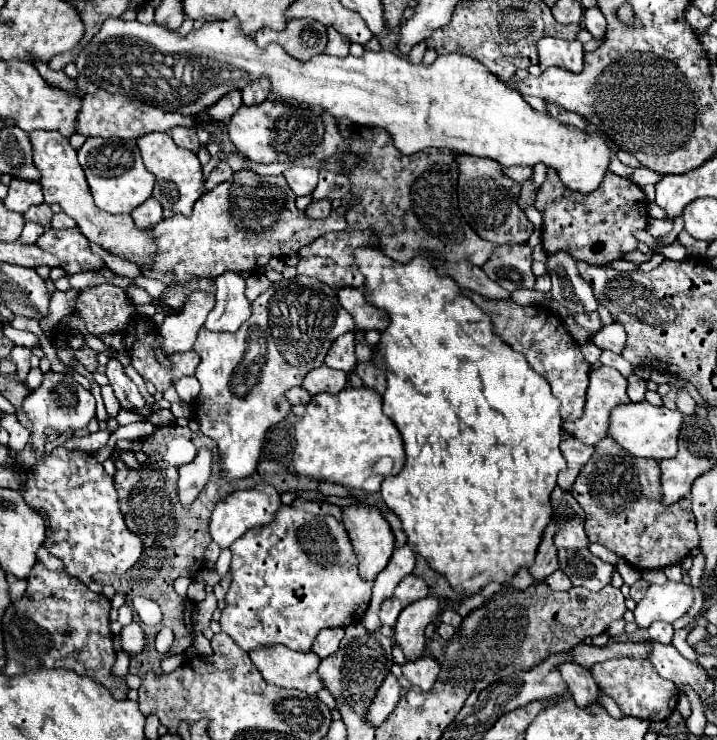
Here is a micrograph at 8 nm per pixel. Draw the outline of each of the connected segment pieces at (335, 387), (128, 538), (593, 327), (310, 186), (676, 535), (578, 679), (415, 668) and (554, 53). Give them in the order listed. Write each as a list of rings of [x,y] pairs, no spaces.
[[[321,365],[317,369],[313,369],[311,373],[307,373],[307,377],[303,379],[303,387],[311,393],[339,393],[347,387],[347,373],[339,371],[339,369],[331,369],[327,365]]]
[[[65,447],[53,449],[49,459],[31,469],[23,497],[29,507],[33,507],[35,511],[45,509],[45,513],[49,515],[55,535],[45,539],[45,547],[51,555],[59,557],[65,563],[67,573],[77,577],[79,581],[89,583],[91,577],[99,571],[121,575],[139,561],[143,543],[139,537],[127,531],[117,505],[115,483],[91,453],[67,451]]]
[[[575,313],[573,317],[575,317],[575,321],[577,321],[581,327],[585,327],[591,335],[601,329],[601,321],[599,321],[599,315],[597,315],[597,313]]]
[[[291,167],[283,173],[295,195],[311,195],[317,187],[319,169],[313,167]]]
[[[605,437],[595,445],[591,461],[583,465],[571,489],[585,511],[585,533],[589,541],[611,549],[637,569],[663,569],[681,563],[699,545],[695,515],[687,499],[671,507],[659,503],[659,477],[657,461],[631,457],[613,437]]]
[[[563,661],[557,665],[557,669],[579,707],[587,707],[589,703],[597,701],[599,687],[595,685],[595,681],[591,677],[591,669],[581,667],[575,661]]]
[[[425,655],[419,661],[409,661],[407,665],[403,665],[403,675],[413,681],[413,685],[417,685],[421,691],[431,691],[437,675],[441,671],[441,665],[437,659]]]
[[[543,39],[537,43],[539,67],[563,67],[573,73],[583,71],[583,45],[581,41],[563,41],[563,39]]]

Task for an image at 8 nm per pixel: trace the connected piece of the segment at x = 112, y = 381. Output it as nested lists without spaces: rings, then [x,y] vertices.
[[[109,359],[107,363],[107,371],[105,371],[109,385],[115,391],[115,397],[119,399],[121,407],[125,409],[135,409],[135,407],[143,407],[145,405],[145,397],[139,393],[137,385],[131,381],[131,377],[123,371],[121,363],[117,359]]]

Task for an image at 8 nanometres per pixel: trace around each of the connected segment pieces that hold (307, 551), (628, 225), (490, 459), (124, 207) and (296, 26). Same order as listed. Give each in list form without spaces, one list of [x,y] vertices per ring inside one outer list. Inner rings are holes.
[[[299,499],[291,505],[281,505],[273,523],[269,525],[263,525],[263,527],[253,527],[249,529],[249,533],[245,533],[241,539],[237,539],[231,547],[231,553],[233,553],[233,561],[231,561],[231,587],[225,595],[225,609],[221,611],[221,629],[233,637],[237,641],[237,645],[243,649],[243,651],[251,651],[259,645],[275,645],[275,643],[281,643],[281,645],[287,645],[289,649],[295,649],[295,651],[311,651],[311,645],[317,637],[317,633],[323,629],[323,627],[347,627],[351,623],[357,623],[363,613],[367,611],[369,607],[369,599],[371,599],[371,587],[373,583],[369,581],[363,581],[357,573],[357,555],[353,551],[353,545],[351,545],[351,539],[347,535],[347,529],[343,525],[343,509],[333,505],[333,513],[317,513],[313,511],[313,507],[305,505],[305,499]]]
[[[549,169],[545,183],[537,193],[535,209],[543,215],[541,237],[545,251],[555,253],[565,249],[577,261],[585,261],[589,265],[611,265],[613,261],[623,259],[623,255],[637,251],[639,241],[635,231],[645,229],[649,223],[643,189],[615,173],[607,173],[607,177],[603,177],[603,185],[599,185],[595,193],[581,195],[569,191],[563,181],[559,181],[555,169]]]
[[[357,247],[357,251],[353,253],[353,269],[365,277],[367,303],[377,305],[379,309],[387,311],[387,315],[389,315],[389,327],[381,333],[381,339],[377,345],[377,355],[379,355],[377,367],[385,373],[385,379],[387,379],[387,389],[383,395],[383,413],[397,425],[397,429],[403,437],[403,443],[405,443],[407,459],[405,459],[405,465],[399,475],[385,477],[385,481],[381,485],[383,501],[401,519],[403,531],[409,537],[407,543],[411,547],[415,547],[415,551],[427,559],[431,569],[445,575],[447,581],[451,583],[451,587],[455,587],[457,591],[473,595],[477,591],[481,591],[481,587],[487,585],[489,581],[503,583],[503,581],[511,579],[519,567],[529,567],[535,559],[543,529],[551,521],[549,495],[551,495],[553,487],[557,485],[557,473],[561,469],[565,469],[563,467],[565,459],[559,449],[561,433],[563,433],[561,431],[563,419],[559,413],[561,401],[551,393],[551,387],[547,385],[547,381],[539,373],[535,373],[535,369],[531,369],[527,365],[527,359],[523,357],[523,353],[511,349],[495,333],[495,325],[491,325],[491,319],[487,319],[485,313],[469,297],[461,295],[461,287],[455,285],[455,279],[437,273],[437,265],[435,265],[437,257],[433,257],[433,255],[435,253],[427,251],[427,253],[411,259],[409,263],[397,263],[373,247]]]
[[[91,137],[79,149],[79,163],[85,171],[95,205],[107,213],[131,213],[151,197],[155,175],[145,169],[135,141]]]
[[[289,19],[283,31],[259,29],[255,33],[259,47],[275,41],[279,43],[291,57],[299,61],[309,61],[311,57],[323,53],[327,45],[325,25],[315,19]]]

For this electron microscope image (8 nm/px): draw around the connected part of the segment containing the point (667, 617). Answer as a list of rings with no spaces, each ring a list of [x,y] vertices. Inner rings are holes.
[[[667,581],[665,585],[651,585],[645,593],[645,599],[635,607],[635,623],[641,629],[647,629],[653,621],[673,623],[679,617],[687,615],[693,605],[693,585]]]

